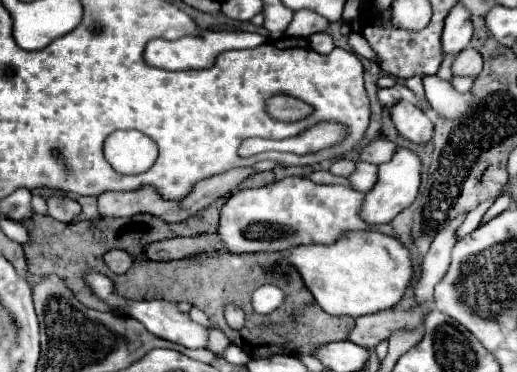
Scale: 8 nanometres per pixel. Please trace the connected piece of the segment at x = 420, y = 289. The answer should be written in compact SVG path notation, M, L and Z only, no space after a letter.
M460 214L458 218L448 222L444 228L440 228L428 254L424 256L422 276L414 284L414 292L416 292L416 298L420 304L428 304L432 300L436 282L440 282L440 278L446 274L446 270L450 266L450 254L456 244L456 230L464 222L464 218L466 218L466 214Z

